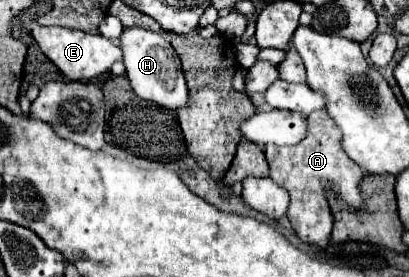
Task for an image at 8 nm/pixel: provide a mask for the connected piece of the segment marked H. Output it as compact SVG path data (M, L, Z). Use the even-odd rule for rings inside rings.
M125 28L123 34L119 36L119 42L121 42L127 78L131 80L131 86L139 98L155 102L155 104L171 108L171 110L185 106L187 86L185 86L181 62L179 62L179 56L175 54L173 46L161 34L149 32L145 28Z

